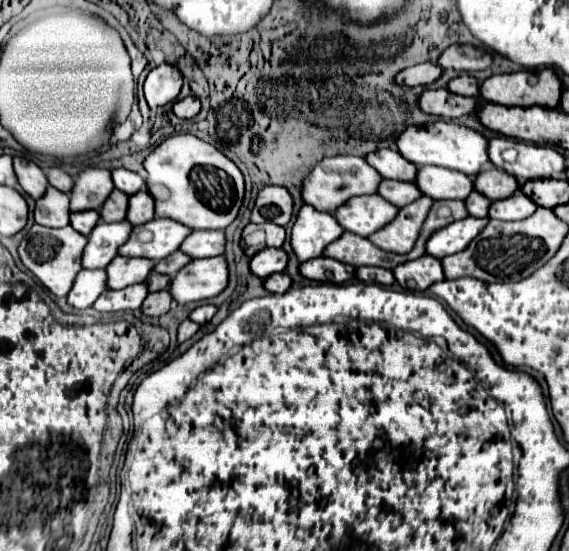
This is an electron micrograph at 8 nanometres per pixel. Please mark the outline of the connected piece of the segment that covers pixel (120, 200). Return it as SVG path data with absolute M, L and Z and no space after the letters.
M111 191L111 195L105 199L103 207L99 209L99 215L103 221L107 223L115 223L115 221L123 221L125 213L127 213L127 195L121 191Z

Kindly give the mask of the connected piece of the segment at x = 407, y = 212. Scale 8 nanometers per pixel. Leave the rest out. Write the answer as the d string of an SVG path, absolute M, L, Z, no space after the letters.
M423 195L423 197L415 199L415 203L409 203L407 207L401 207L399 215L387 227L369 235L371 243L375 243L383 251L409 253L415 239L417 239L419 227L423 225L431 205L433 205L433 199Z

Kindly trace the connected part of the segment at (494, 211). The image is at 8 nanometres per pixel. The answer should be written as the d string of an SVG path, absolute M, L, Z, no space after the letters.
M517 191L515 195L501 199L501 201L491 201L489 207L489 219L501 219L501 221L519 221L519 219L527 219L529 215L533 215L537 209L537 205L527 199L527 195L523 195L521 191Z

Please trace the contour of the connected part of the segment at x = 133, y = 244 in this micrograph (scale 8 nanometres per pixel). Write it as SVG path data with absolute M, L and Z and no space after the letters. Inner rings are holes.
M151 219L145 225L135 225L131 235L123 247L119 247L119 255L123 257L145 257L151 261L159 261L171 253L175 253L181 241L191 233L189 227L171 221L171 219ZM141 235L151 235L151 239L141 241Z

